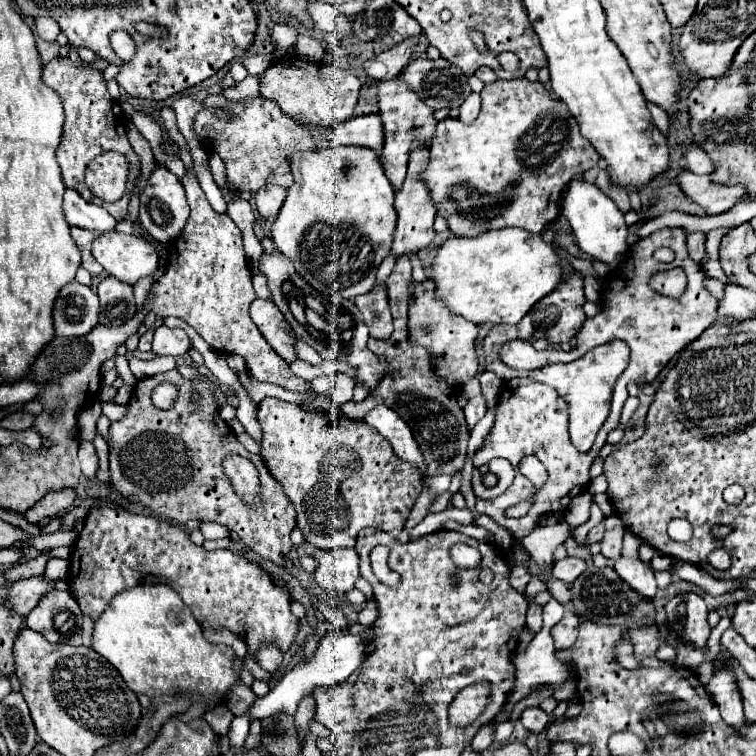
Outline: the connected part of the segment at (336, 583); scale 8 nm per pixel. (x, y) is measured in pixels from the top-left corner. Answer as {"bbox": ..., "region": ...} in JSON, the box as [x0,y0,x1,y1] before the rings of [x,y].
{"bbox":[311,549,359,601],"region":[[[313,549],[311,557],[317,561],[315,581],[328,594],[336,593],[341,601],[353,589],[359,577],[359,555],[355,549]]]}

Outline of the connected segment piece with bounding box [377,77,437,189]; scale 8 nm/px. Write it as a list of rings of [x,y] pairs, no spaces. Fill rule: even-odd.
[[[399,77],[389,79],[389,81],[379,81],[377,83],[377,105],[379,105],[379,117],[383,121],[383,131],[385,131],[385,143],[381,149],[381,163],[385,169],[385,175],[389,177],[391,185],[399,189],[405,181],[405,171],[407,171],[407,161],[411,153],[411,143],[429,143],[433,139],[437,119],[433,109],[429,109]],[[417,127],[417,133],[411,133],[411,129]]]

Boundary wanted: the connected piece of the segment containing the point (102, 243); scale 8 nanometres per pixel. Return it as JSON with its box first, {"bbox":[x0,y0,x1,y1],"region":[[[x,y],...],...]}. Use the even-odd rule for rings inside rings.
{"bbox":[93,231,159,285],"region":[[[117,231],[103,233],[93,241],[93,257],[111,277],[127,285],[135,285],[139,279],[153,275],[159,265],[153,245],[141,237]]]}

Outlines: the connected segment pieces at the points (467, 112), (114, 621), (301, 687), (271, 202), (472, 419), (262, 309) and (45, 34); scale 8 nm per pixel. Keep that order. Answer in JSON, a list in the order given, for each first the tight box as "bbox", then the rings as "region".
[{"bbox":[459,93,481,123],"region":[[[471,93],[471,95],[463,101],[463,105],[461,105],[461,109],[459,109],[459,119],[461,119],[463,123],[471,123],[471,121],[479,115],[479,105],[481,105],[481,95],[479,95],[479,93]]]},{"bbox":[91,583,237,703],"region":[[[143,583],[117,593],[109,603],[109,609],[105,609],[105,613],[101,613],[101,617],[95,621],[91,647],[119,669],[129,689],[149,697],[163,693],[187,693],[193,697],[193,701],[217,703],[217,697],[223,697],[237,681],[233,671],[235,651],[227,645],[213,645],[205,641],[201,635],[201,625],[193,617],[191,609],[181,601],[175,589],[163,583]]]},{"bbox":[229,629,367,745],"region":[[[341,629],[329,633],[327,637],[321,639],[319,647],[315,649],[315,653],[309,657],[309,659],[301,659],[291,671],[287,671],[281,681],[265,695],[265,697],[259,697],[255,701],[255,705],[251,707],[249,711],[249,717],[235,717],[233,723],[231,723],[231,729],[229,729],[229,737],[231,737],[231,745],[243,745],[245,743],[245,737],[249,733],[249,719],[251,717],[257,717],[257,719],[265,719],[265,717],[271,717],[275,713],[281,713],[281,711],[287,711],[287,713],[295,713],[299,701],[307,695],[313,695],[313,691],[317,687],[331,687],[331,685],[337,685],[341,681],[345,681],[361,663],[361,659],[365,657],[367,653],[367,645],[365,645],[365,639],[357,633],[343,633]]]},{"bbox":[255,185,287,219],"region":[[[265,185],[255,193],[255,205],[257,211],[261,213],[263,219],[275,219],[283,201],[285,201],[287,191],[279,185]]]},{"bbox":[463,395,487,431],"region":[[[481,395],[469,399],[467,405],[465,405],[465,409],[463,409],[463,413],[465,413],[465,419],[467,419],[467,427],[469,427],[469,431],[471,431],[471,429],[475,427],[475,423],[477,423],[479,419],[483,419],[483,415],[487,413],[485,399],[483,399]]]},{"bbox":[251,299,295,361],"region":[[[255,299],[251,303],[251,319],[267,339],[267,343],[287,361],[295,361],[295,333],[291,333],[283,313],[273,305],[271,299]]]},{"bbox":[35,17,59,41],"region":[[[37,17],[35,19],[35,29],[37,29],[37,35],[45,41],[55,41],[55,37],[59,35],[57,21],[49,19],[49,17]]]}]

